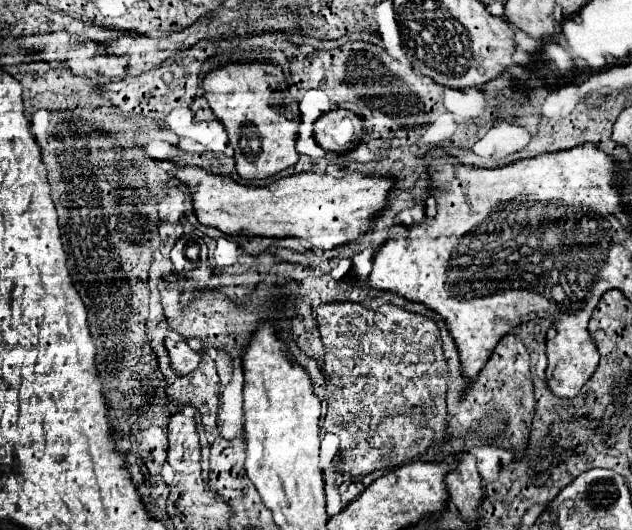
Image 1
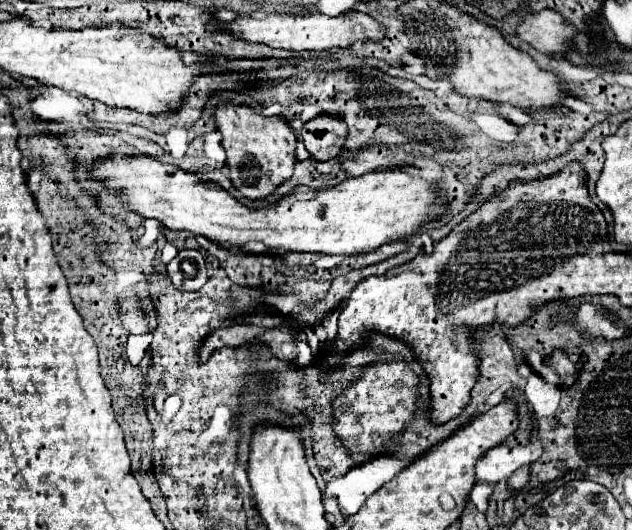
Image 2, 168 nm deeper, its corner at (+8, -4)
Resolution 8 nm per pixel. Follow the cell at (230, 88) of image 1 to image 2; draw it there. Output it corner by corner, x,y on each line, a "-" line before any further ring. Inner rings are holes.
233,100
219,102
213,116
217,130
223,136
231,182
243,196
251,200
265,198
293,174
297,138
285,118
267,118
259,112
259,108
249,104
235,104

